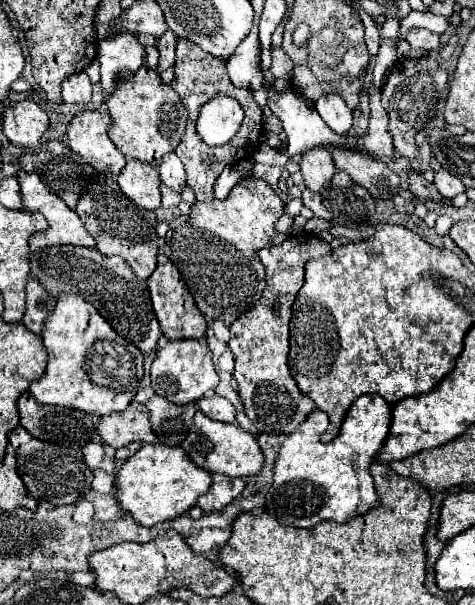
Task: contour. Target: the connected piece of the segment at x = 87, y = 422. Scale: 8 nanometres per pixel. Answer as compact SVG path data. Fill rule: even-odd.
M24 391L22 397L18 399L18 413L20 413L20 425L32 437L38 437L40 441L50 441L50 443L58 443L64 447L72 447L72 449L82 449L96 433L92 415L78 411L78 409L68 409L68 407L40 405L28 391Z

